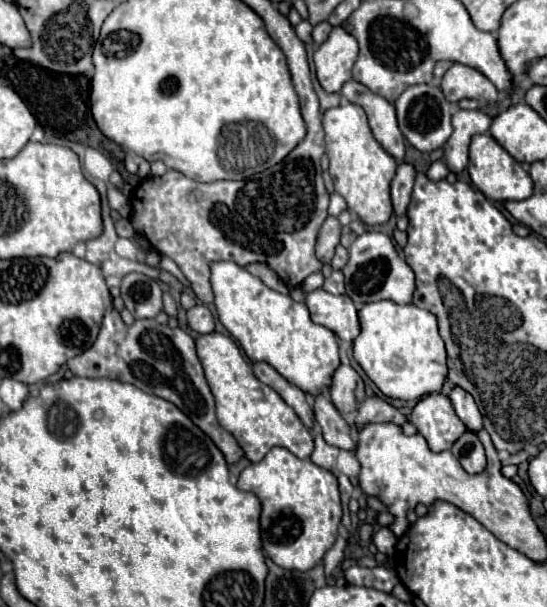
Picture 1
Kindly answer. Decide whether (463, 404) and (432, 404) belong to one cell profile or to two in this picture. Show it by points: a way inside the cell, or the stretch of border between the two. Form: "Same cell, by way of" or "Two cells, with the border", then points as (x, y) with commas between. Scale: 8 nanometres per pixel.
Two cells, with the border (448, 396), (456, 414), (466, 424), (468, 431)

